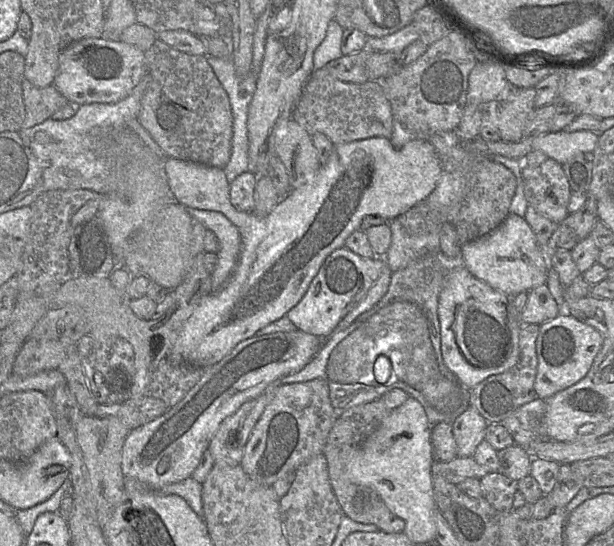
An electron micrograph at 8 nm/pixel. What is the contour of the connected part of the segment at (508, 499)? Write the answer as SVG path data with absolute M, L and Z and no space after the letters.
M495 472L488 473L479 480L484 497L499 513L513 510L517 481Z

